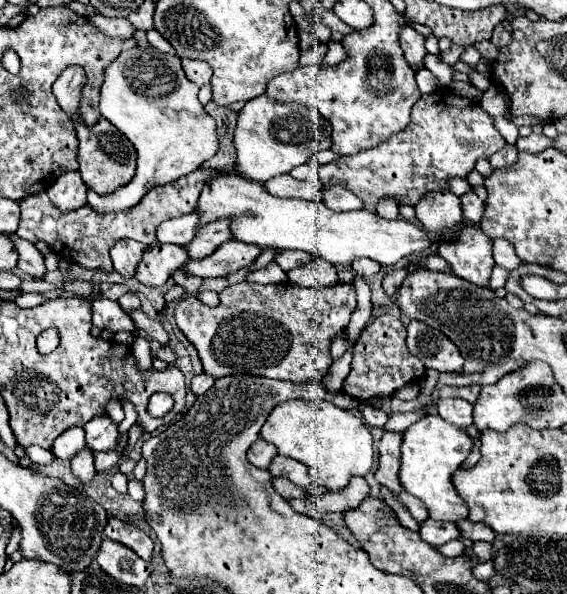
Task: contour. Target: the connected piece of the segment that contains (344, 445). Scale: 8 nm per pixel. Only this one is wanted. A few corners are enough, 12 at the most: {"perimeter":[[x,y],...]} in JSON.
{"perimeter":[[283,401],[259,437],[345,489],[373,467],[367,425],[331,401]]}

